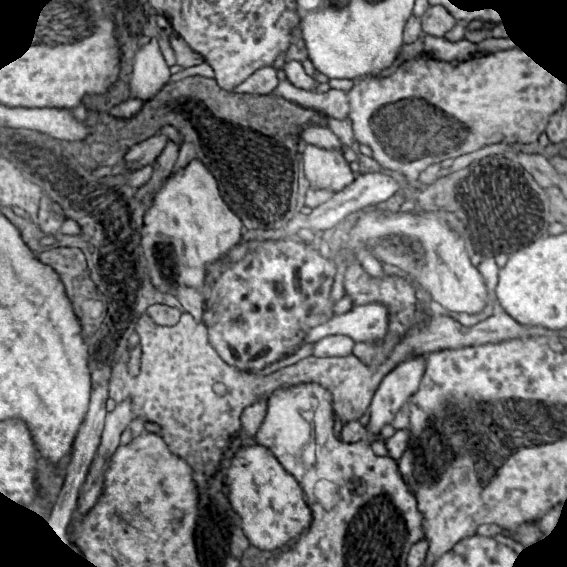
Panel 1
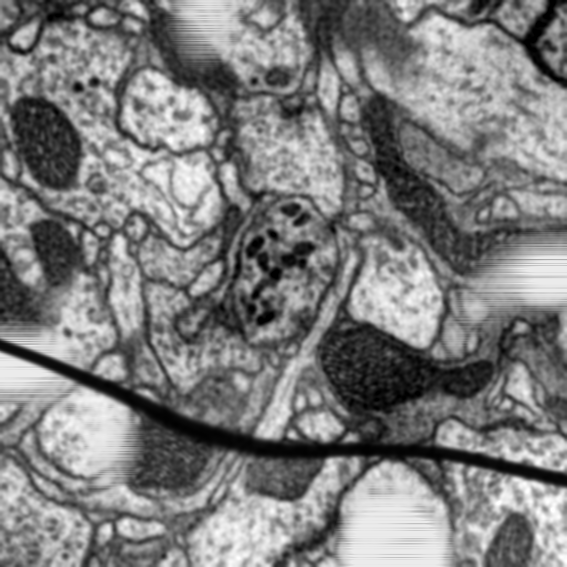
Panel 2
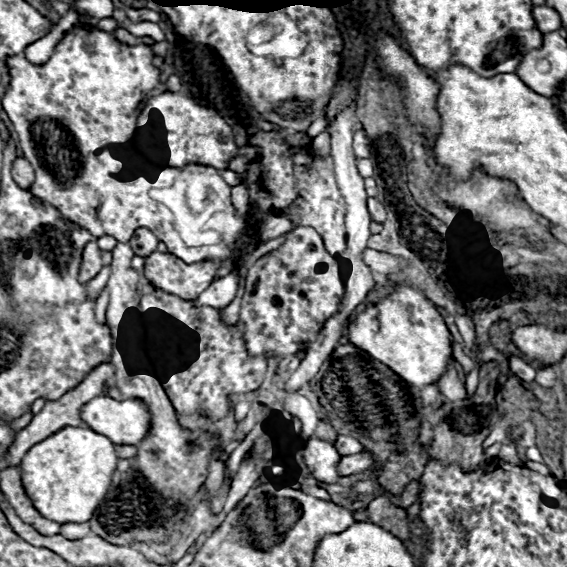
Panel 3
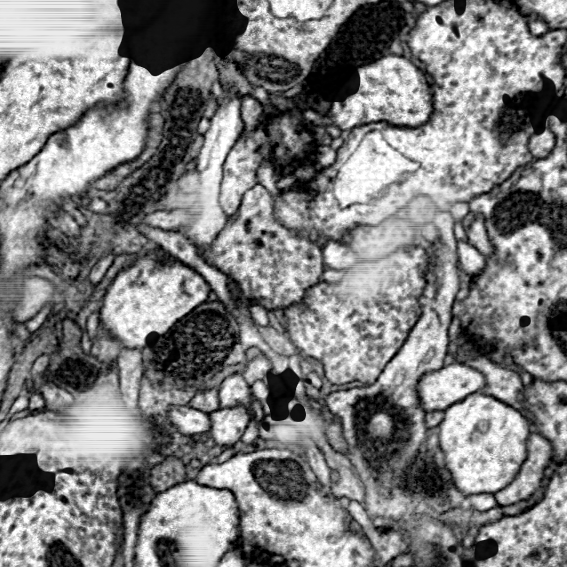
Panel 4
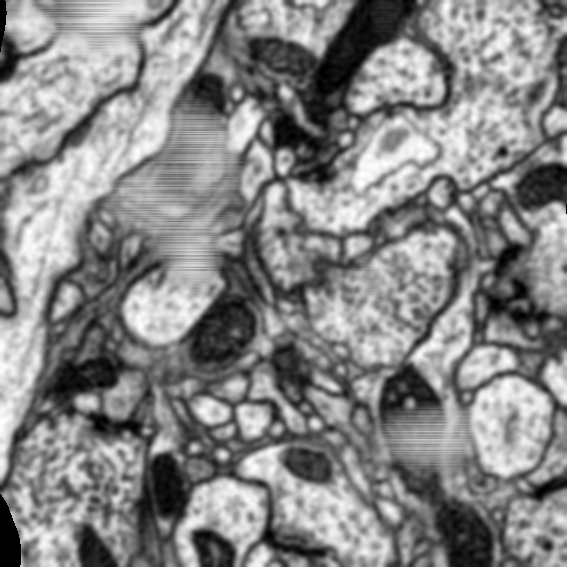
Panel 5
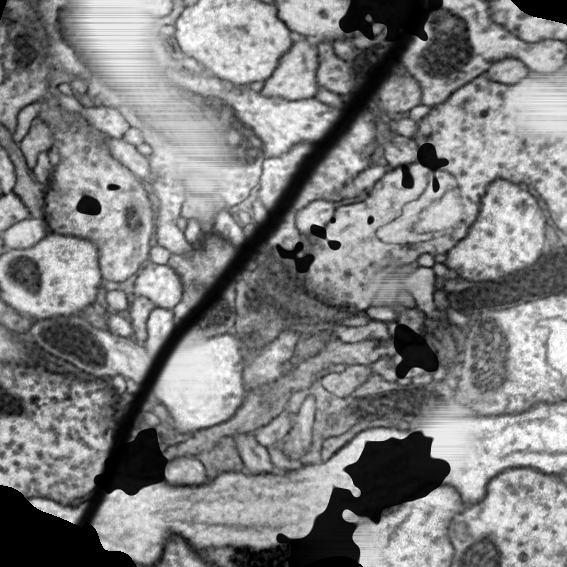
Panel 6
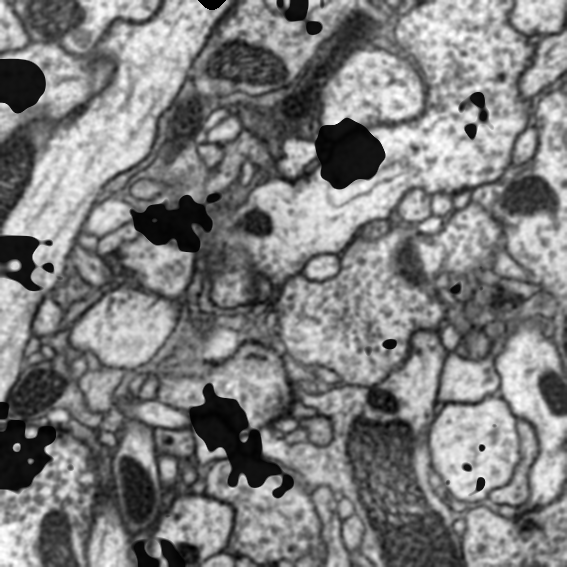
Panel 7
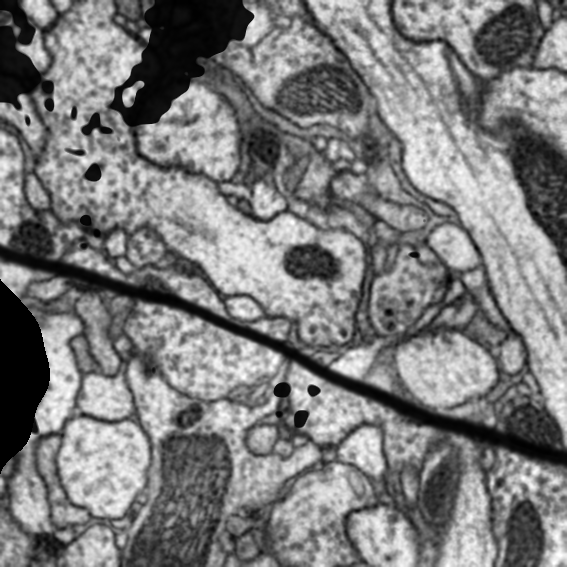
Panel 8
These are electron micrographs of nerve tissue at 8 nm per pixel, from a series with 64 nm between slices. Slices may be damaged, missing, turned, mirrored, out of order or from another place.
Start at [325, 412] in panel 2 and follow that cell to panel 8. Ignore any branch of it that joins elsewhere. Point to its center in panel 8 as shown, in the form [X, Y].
[363, 448]

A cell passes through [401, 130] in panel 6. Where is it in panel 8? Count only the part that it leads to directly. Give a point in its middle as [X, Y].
[115, 242]

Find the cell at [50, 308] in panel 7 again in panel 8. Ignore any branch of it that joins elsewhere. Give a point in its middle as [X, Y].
[512, 357]

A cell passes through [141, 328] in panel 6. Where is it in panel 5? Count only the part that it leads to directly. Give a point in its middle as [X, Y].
[224, 434]

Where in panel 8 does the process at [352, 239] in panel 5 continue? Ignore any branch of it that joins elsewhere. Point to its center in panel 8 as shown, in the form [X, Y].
[245, 308]

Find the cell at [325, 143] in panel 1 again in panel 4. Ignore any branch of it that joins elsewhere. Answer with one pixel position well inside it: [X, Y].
[189, 422]

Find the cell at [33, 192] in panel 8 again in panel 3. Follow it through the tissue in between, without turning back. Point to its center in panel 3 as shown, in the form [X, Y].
[23, 174]

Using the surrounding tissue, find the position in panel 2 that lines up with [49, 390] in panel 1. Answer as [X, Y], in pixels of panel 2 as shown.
[400, 61]

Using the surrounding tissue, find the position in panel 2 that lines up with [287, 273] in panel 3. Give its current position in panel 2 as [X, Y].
[284, 245]

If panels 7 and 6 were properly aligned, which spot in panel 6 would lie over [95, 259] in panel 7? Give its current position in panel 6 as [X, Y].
[253, 442]

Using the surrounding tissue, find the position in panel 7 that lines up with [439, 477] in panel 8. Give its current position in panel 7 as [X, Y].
[138, 476]

